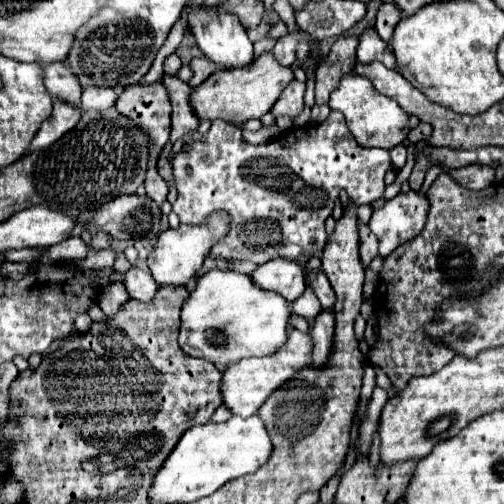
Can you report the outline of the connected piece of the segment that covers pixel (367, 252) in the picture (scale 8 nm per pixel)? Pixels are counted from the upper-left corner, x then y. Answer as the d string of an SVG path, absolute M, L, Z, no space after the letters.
M360 224L360 262L368 266L378 256L378 240L366 224Z

